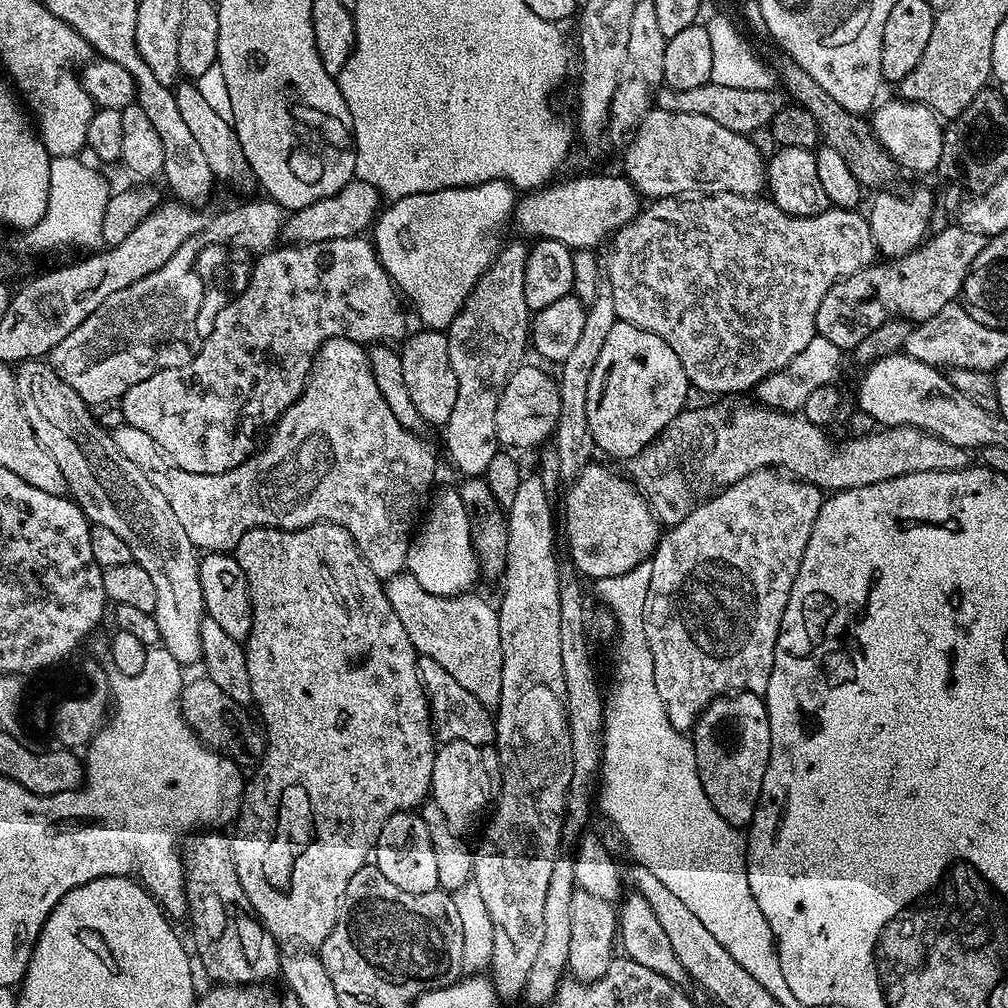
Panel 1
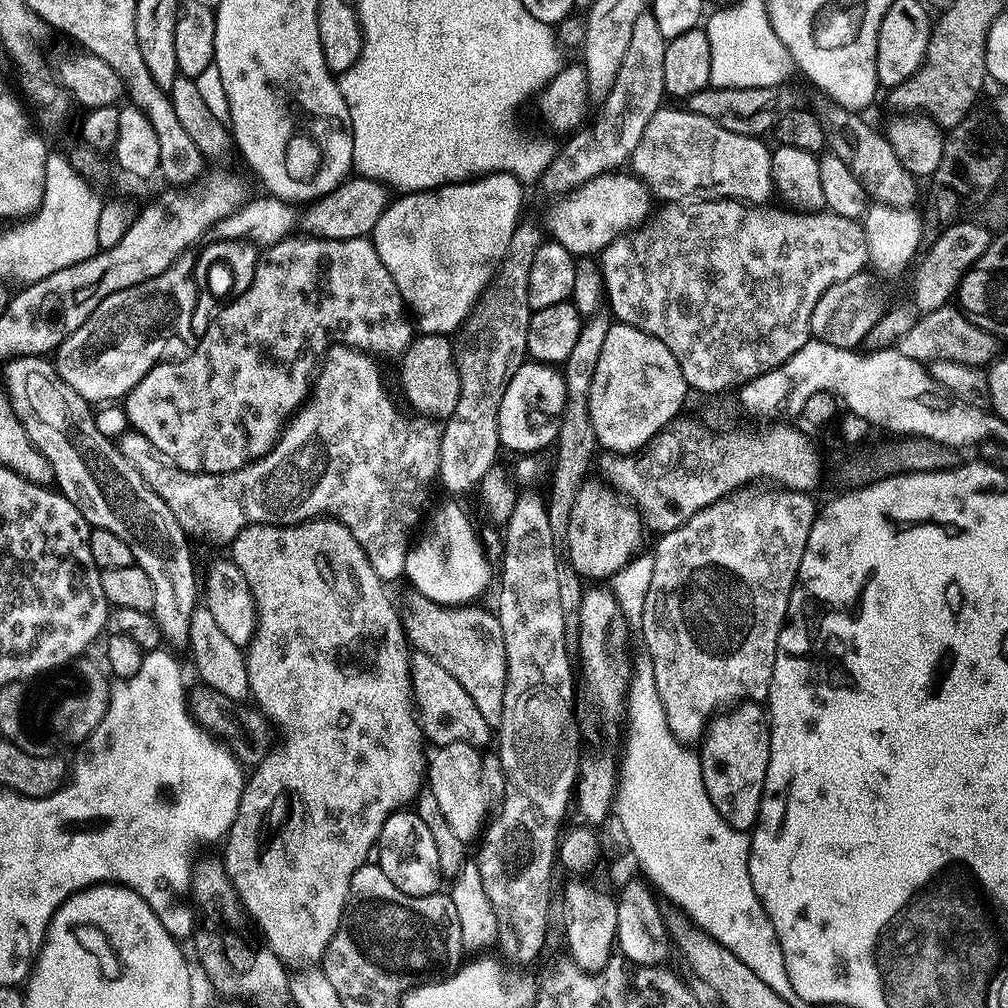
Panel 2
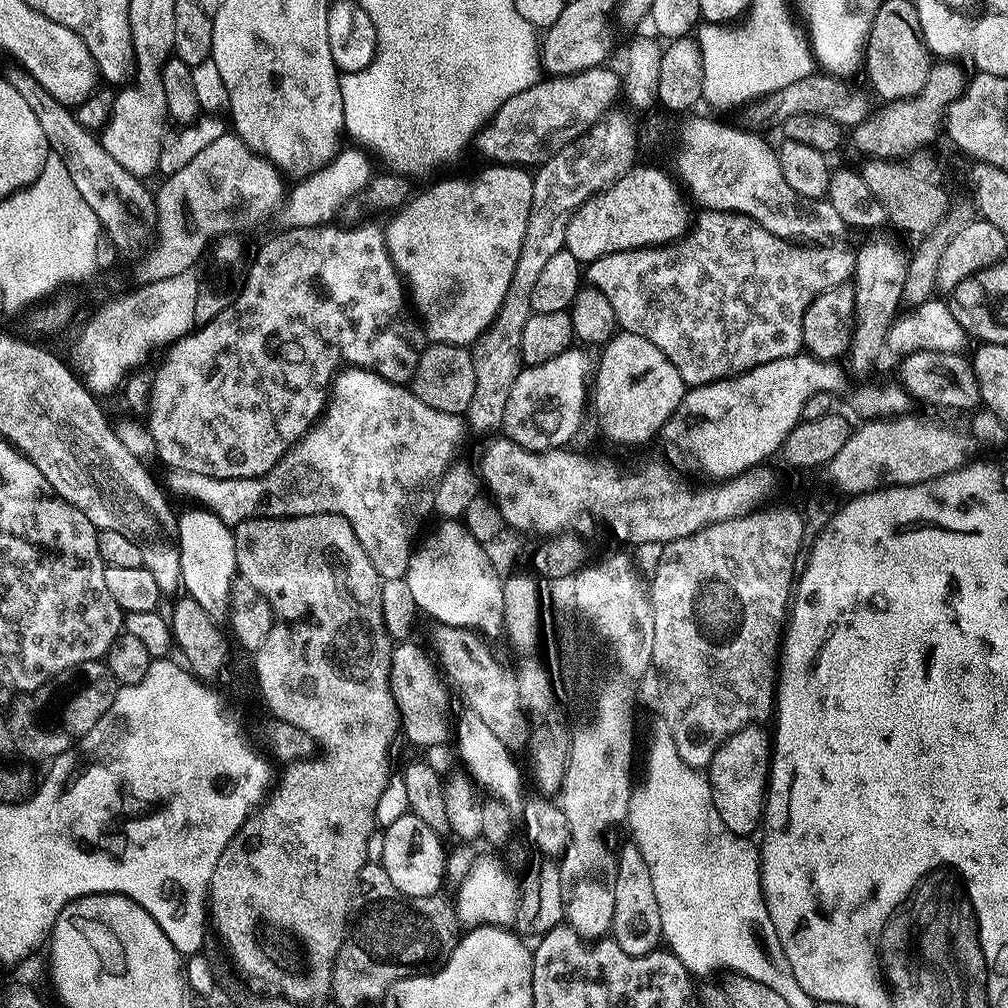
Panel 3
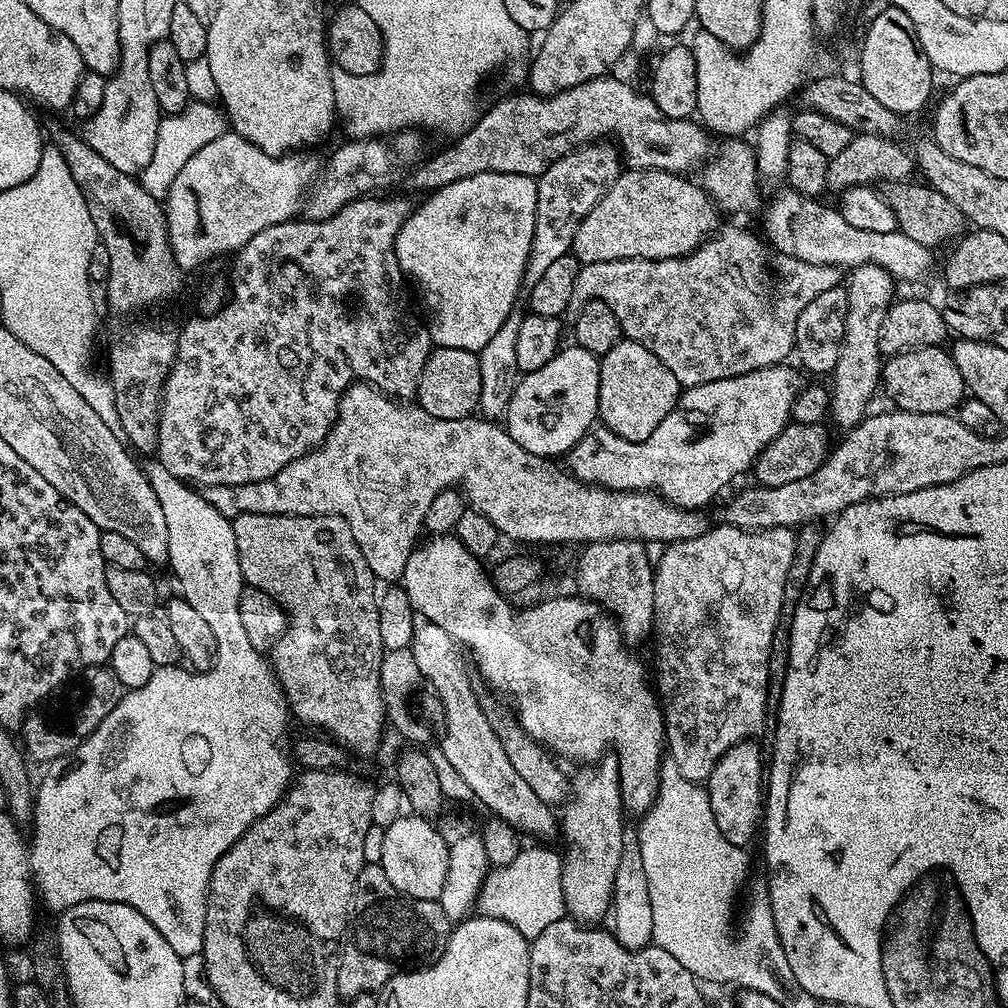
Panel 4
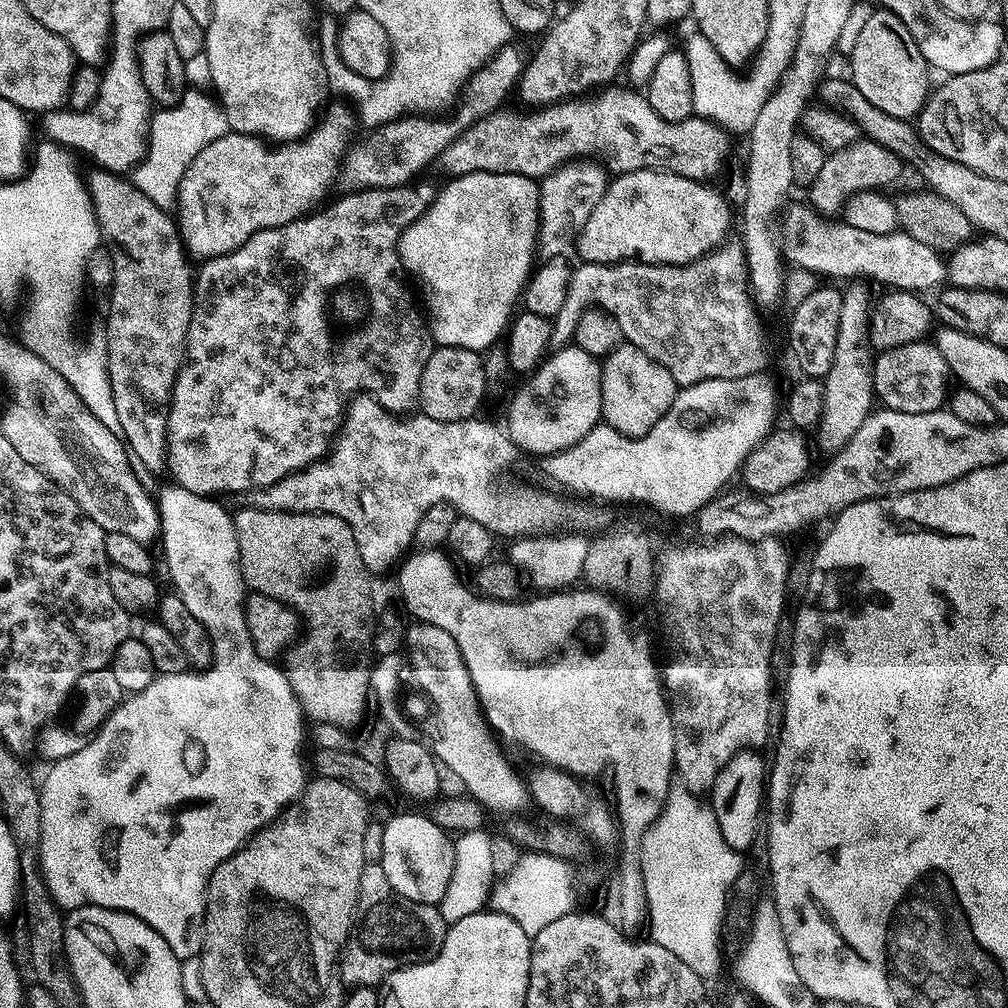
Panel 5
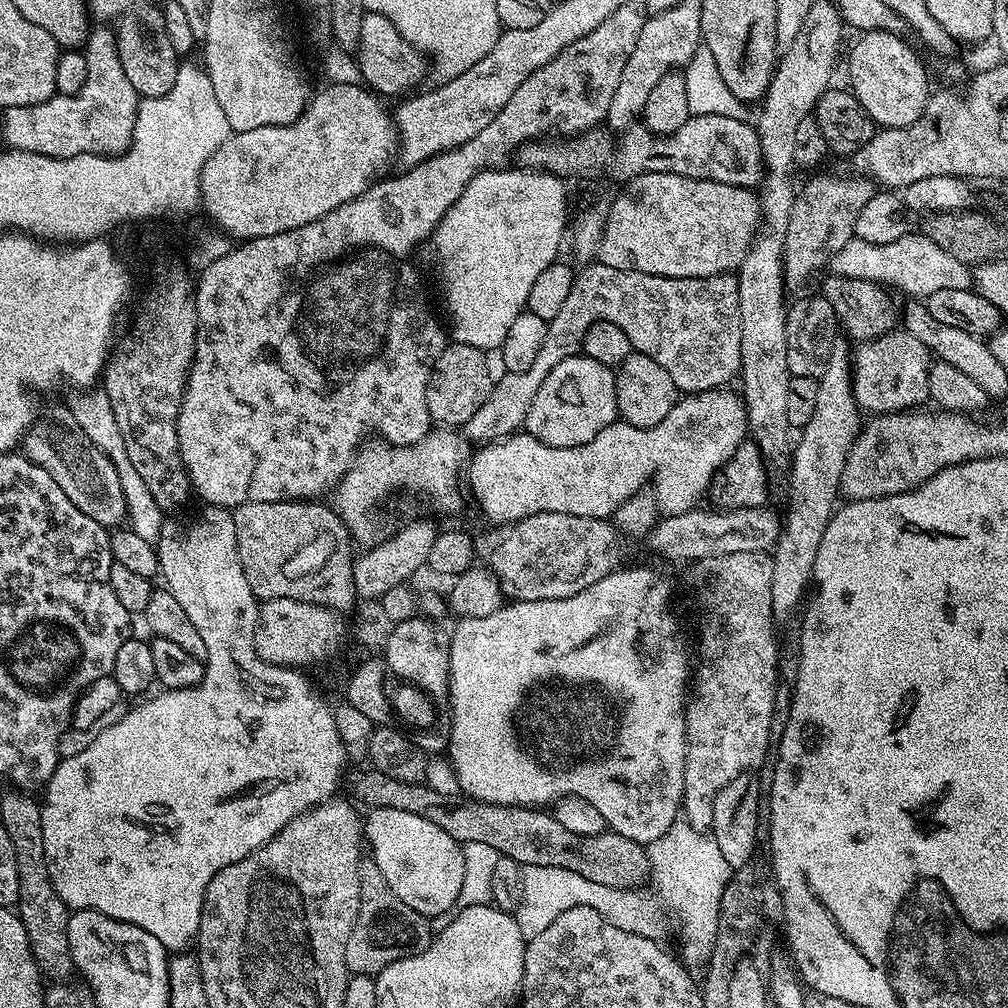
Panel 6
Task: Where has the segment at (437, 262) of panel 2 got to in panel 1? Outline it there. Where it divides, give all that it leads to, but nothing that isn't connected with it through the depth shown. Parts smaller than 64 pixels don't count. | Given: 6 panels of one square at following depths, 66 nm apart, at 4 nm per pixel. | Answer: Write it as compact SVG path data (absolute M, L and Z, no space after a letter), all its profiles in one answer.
M488 180L485 184L471 185L470 192L476 195L476 209L472 216L476 219L476 228L469 232L459 232L456 228L439 228L436 225L436 215L444 216L448 208L444 204L432 204L436 199L444 200L450 196L449 189L439 188L434 192L419 192L395 199L392 204L383 209L374 221L374 247L376 257L380 259L380 265L388 272L393 283L416 304L416 312L420 315L420 320L425 329L444 330L452 323L452 320L461 308L465 300L476 288L476 283L480 281L494 259L494 248L490 246L487 236L496 231L500 224L513 215L518 199L517 193L511 184L503 180Z

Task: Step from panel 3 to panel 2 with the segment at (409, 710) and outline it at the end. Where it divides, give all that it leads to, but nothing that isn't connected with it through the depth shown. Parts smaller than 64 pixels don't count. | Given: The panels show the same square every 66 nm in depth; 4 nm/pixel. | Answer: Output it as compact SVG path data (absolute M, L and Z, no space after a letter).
M417 651L411 653L408 661L408 677L412 682L411 698L420 731L429 745L466 742L483 746L482 744L486 743L491 736L493 739L493 725L488 724L486 718L482 718L482 714L478 714L478 706L474 706L474 700L470 698L470 694L462 690L458 678L442 670L442 666L438 666L438 662L430 658L430 654Z

